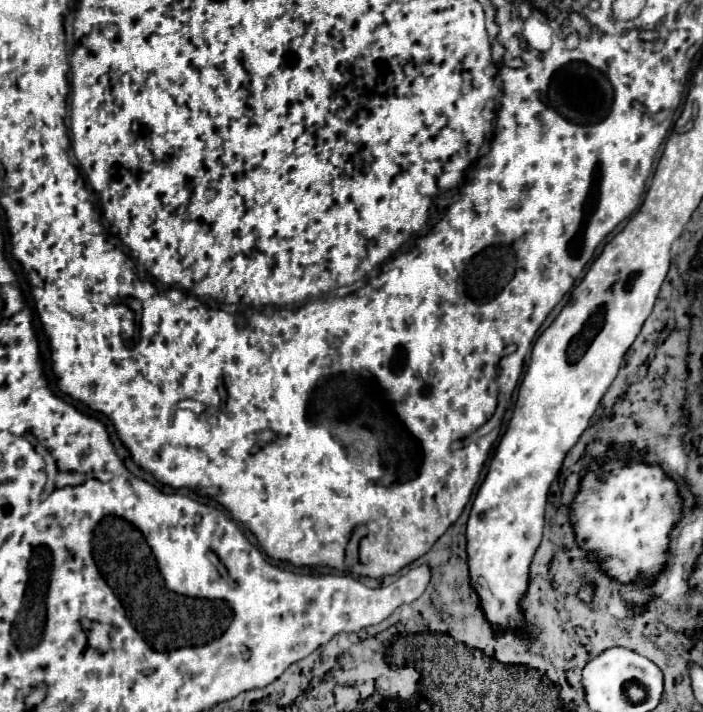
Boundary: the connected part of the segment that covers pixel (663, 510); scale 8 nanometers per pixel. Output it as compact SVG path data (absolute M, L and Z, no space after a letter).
M609 451L611 461L603 467L591 465L589 473L581 481L581 491L575 499L573 511L571 511L571 521L575 527L577 543L583 547L593 559L599 559L603 569L619 579L619 581L635 581L639 577L655 577L661 567L665 565L665 549L667 549L667 535L671 527L679 521L681 505L677 497L677 487L675 483L665 477L661 467L651 467L651 465L623 465L613 459L613 453Z

